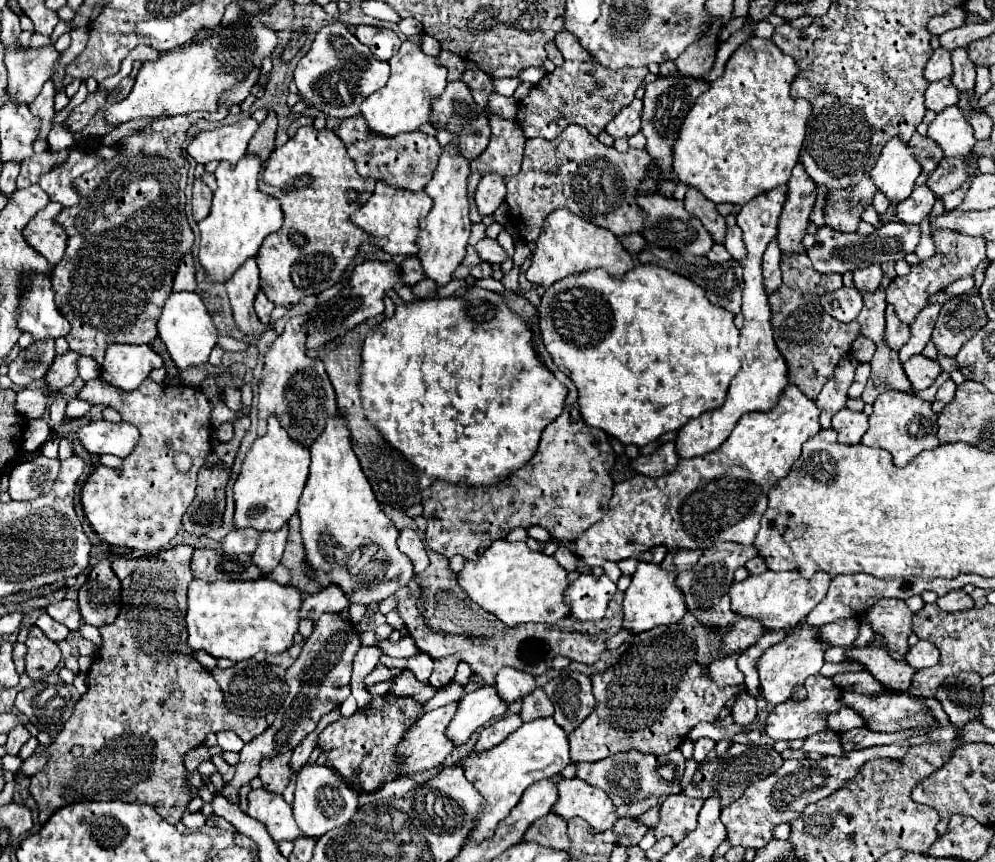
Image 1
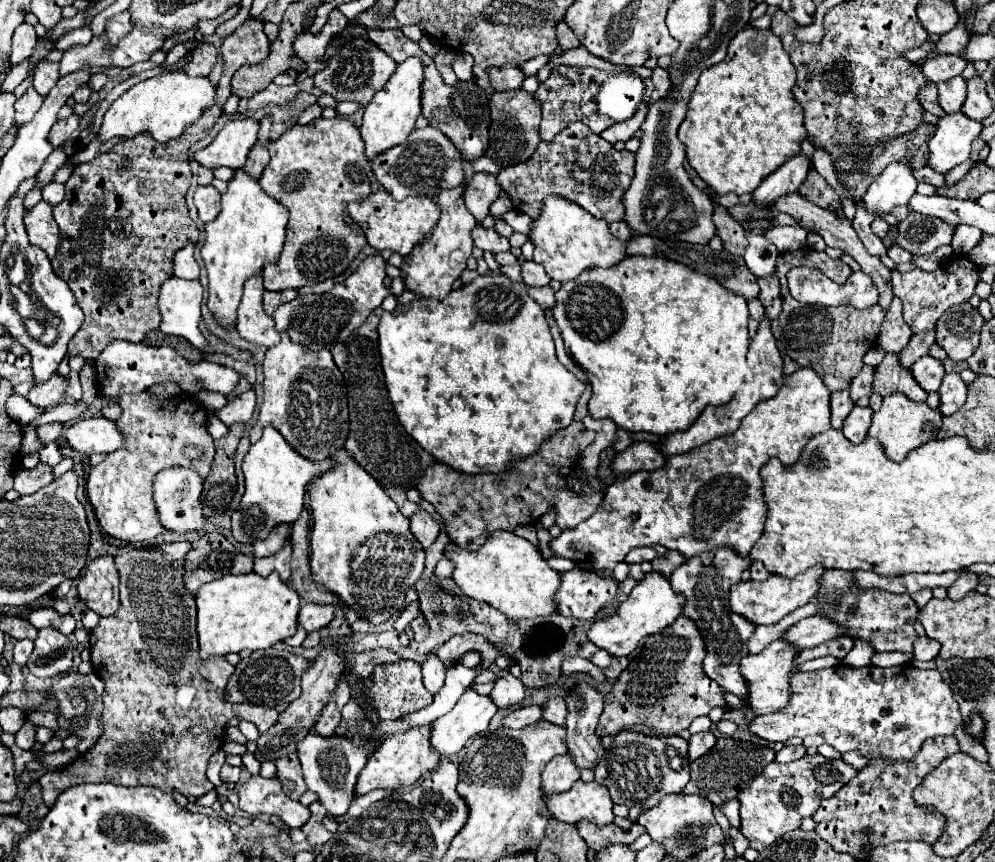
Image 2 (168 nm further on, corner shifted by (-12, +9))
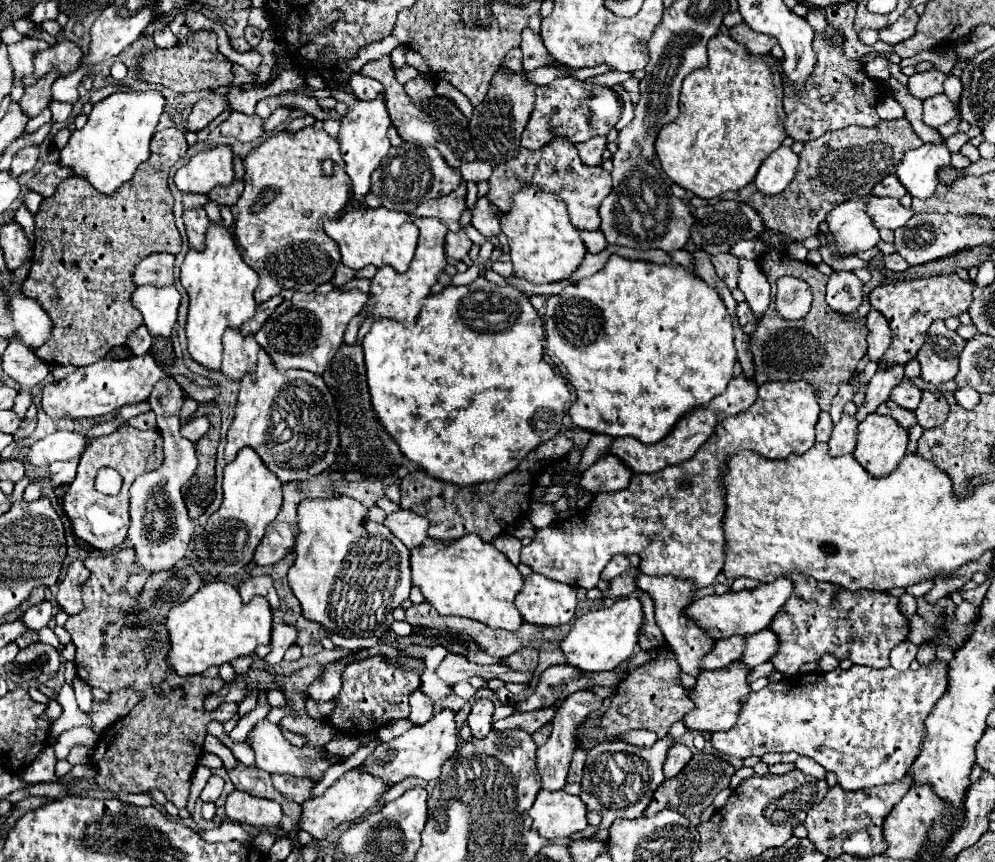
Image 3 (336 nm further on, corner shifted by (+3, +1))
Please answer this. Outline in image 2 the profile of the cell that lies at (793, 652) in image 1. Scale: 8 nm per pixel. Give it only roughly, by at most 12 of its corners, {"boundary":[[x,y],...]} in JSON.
{"boundary":[[778,639],[746,655],[744,705],[754,715],[782,709],[796,673],[796,647]]}

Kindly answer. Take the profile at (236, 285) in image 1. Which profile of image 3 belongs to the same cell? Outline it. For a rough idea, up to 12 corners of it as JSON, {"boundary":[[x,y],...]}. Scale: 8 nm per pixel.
{"boundary":[[227,327],[223,373],[241,379],[259,349],[253,335]]}

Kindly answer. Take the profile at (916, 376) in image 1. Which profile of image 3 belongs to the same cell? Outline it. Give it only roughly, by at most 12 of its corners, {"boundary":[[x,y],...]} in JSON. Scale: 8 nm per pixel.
{"boundary":[[903,379],[891,399],[905,407],[917,409],[921,389]]}

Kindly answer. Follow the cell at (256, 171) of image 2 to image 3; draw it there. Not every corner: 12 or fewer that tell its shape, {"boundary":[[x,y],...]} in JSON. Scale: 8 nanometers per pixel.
{"boundary":[[243,179],[209,193],[219,205],[233,205],[241,197]]}

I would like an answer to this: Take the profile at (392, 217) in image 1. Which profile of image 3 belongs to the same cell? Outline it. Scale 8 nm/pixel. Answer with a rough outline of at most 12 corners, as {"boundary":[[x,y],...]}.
{"boundary":[[361,205],[327,219],[341,261],[409,269],[419,229],[407,213]]}

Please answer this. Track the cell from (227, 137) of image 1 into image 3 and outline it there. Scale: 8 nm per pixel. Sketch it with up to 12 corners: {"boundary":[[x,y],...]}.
{"boundary":[[219,145],[179,167],[183,193],[231,183],[233,149]]}

